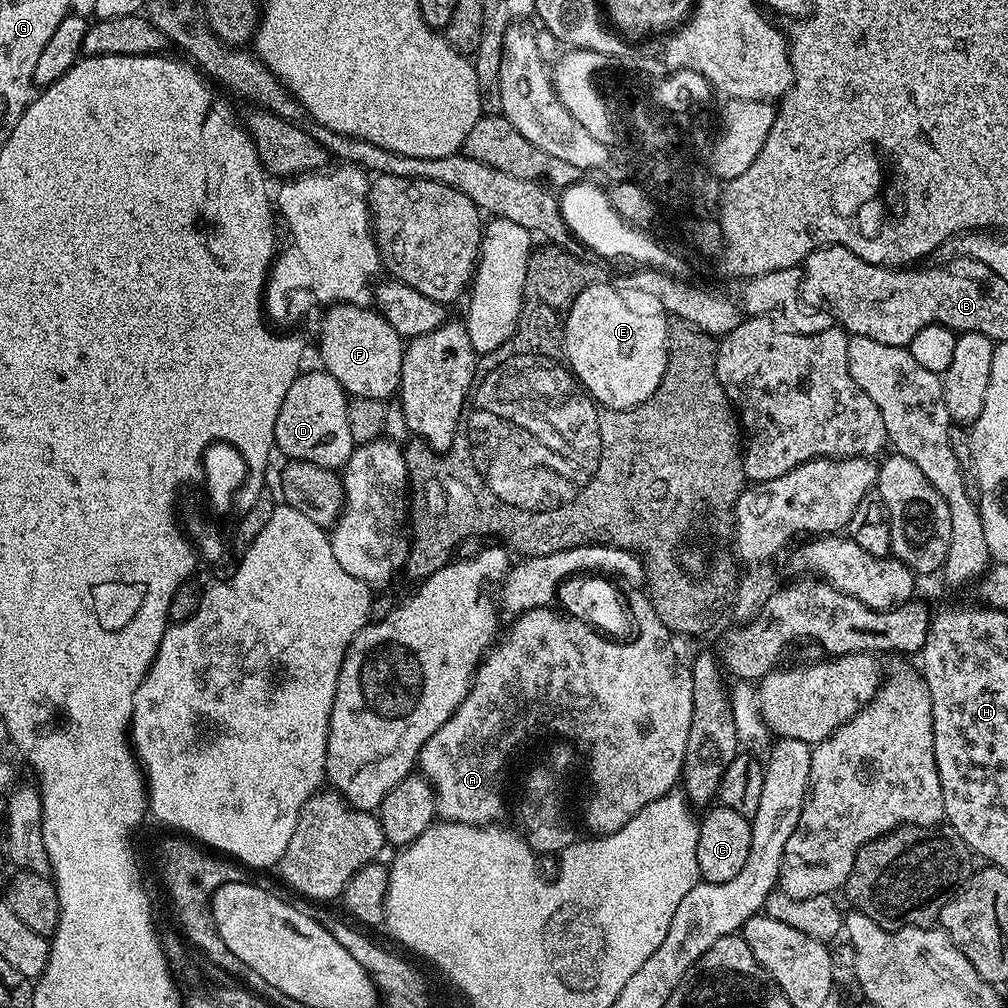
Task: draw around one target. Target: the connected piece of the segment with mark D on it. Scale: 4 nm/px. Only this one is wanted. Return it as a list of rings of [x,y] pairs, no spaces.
[[[301,371],[290,390],[286,390],[282,410],[278,410],[278,422],[274,422],[275,451],[288,460],[305,460],[323,468],[343,469],[354,447],[348,421],[349,399],[344,387],[328,372]]]

